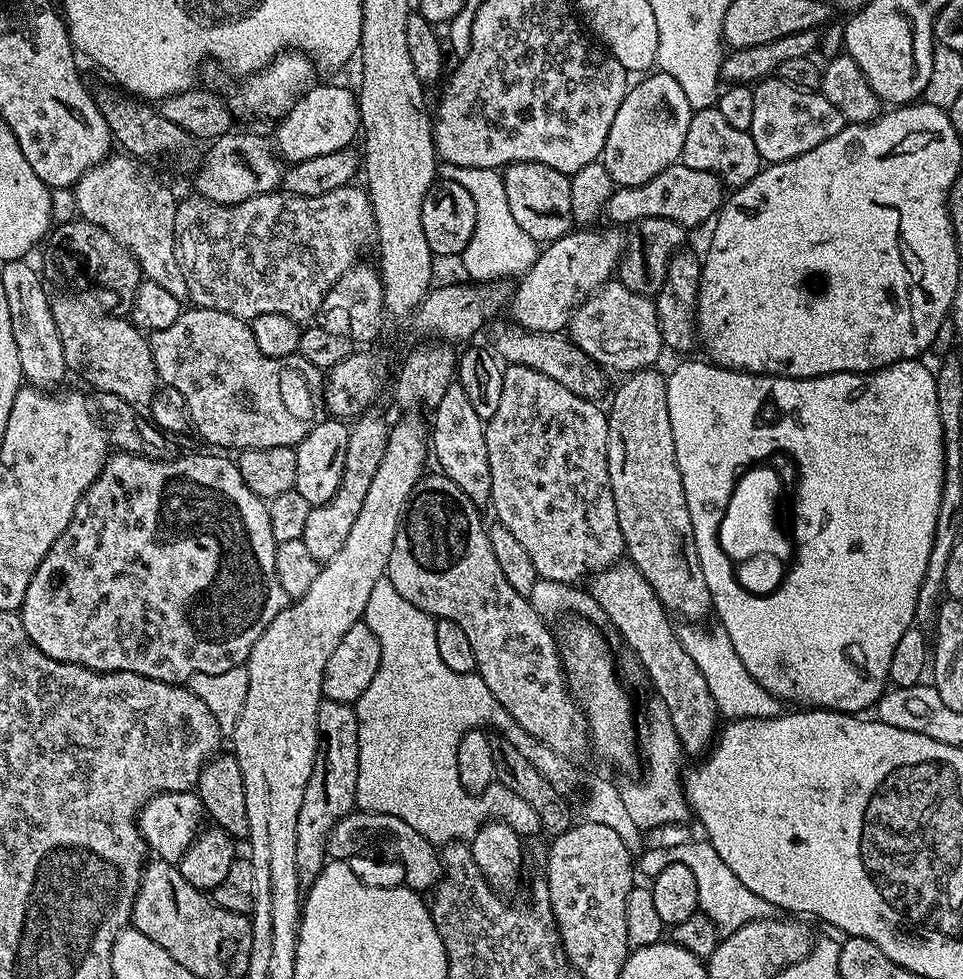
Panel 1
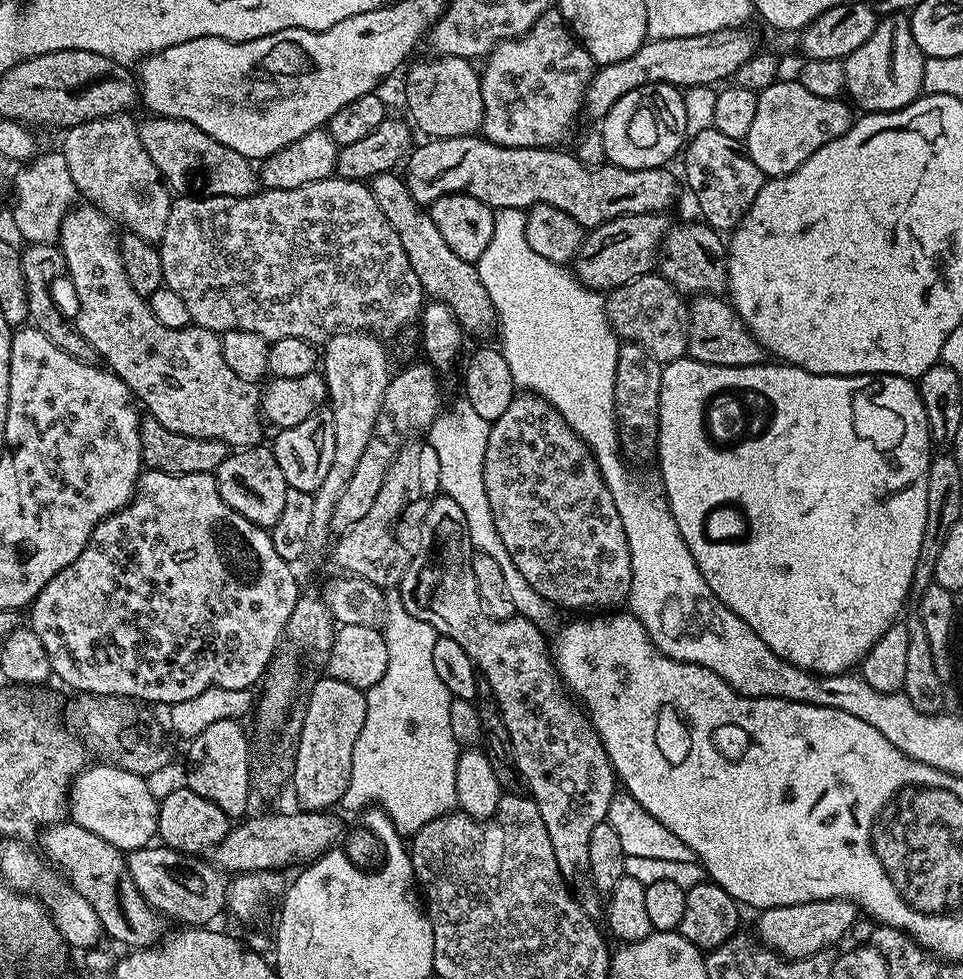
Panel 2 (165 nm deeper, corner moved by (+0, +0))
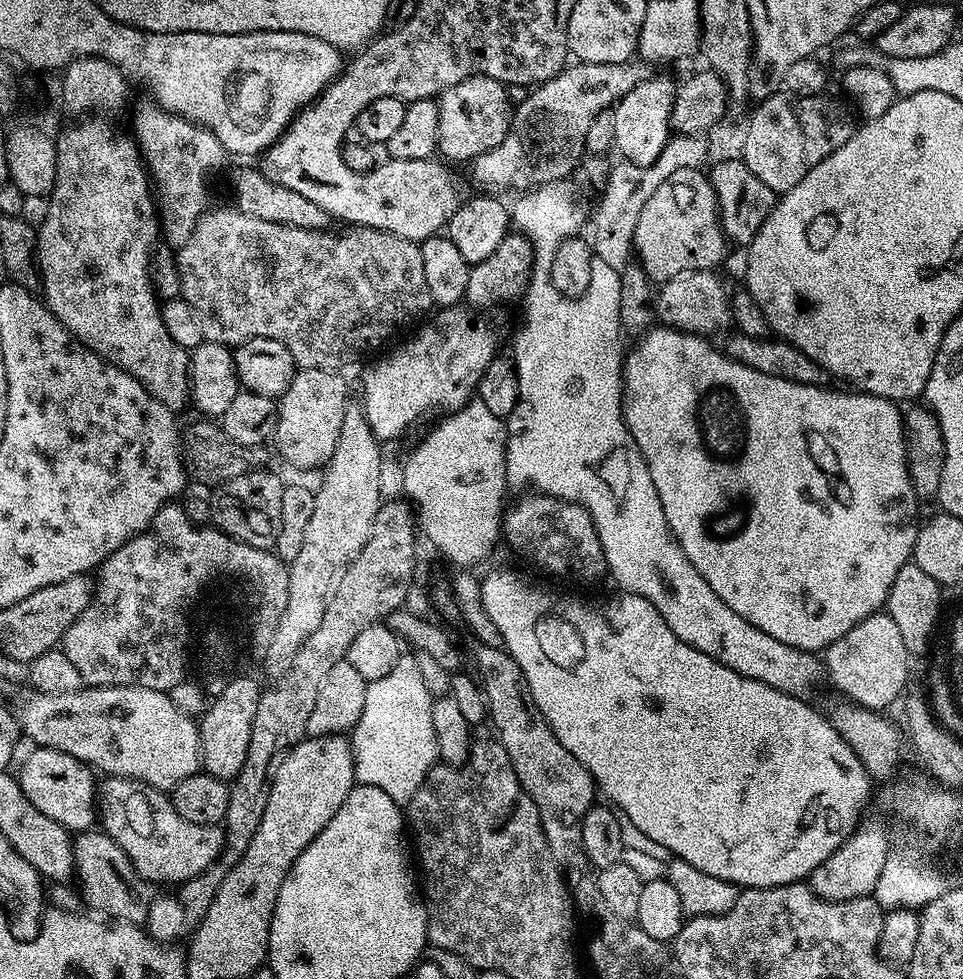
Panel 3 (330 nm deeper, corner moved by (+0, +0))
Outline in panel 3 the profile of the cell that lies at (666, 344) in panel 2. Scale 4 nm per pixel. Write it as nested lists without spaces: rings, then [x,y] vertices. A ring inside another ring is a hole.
[[[690,270],[686,274],[678,274],[665,284],[659,285],[654,292],[654,316],[661,325],[674,328],[677,332],[693,332],[695,336],[715,337],[715,332],[729,331],[728,323],[733,323],[730,288],[724,285],[721,273],[716,270]]]

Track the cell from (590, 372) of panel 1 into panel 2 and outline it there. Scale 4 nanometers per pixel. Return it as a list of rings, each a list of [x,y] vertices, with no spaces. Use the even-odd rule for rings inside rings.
[[[383,172],[373,176],[370,187],[378,208],[386,214],[386,222],[394,226],[398,238],[402,238],[402,250],[406,250],[406,258],[410,258],[410,267],[418,274],[418,282],[429,297],[446,302],[450,310],[458,318],[460,327],[465,333],[476,336],[493,335],[498,324],[496,309],[492,307],[490,294],[486,294],[486,286],[482,286],[482,278],[478,278],[478,270],[473,261],[458,258],[450,246],[446,246],[446,238],[434,226],[431,211],[419,204],[410,194],[407,179],[396,172]]]

